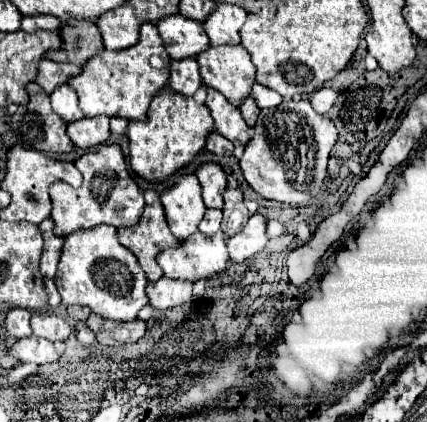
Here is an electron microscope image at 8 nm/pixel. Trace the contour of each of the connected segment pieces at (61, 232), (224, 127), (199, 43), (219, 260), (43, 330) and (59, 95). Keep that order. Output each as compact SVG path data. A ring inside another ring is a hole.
M102 145L98 151L90 151L74 161L76 169L84 175L80 189L72 189L68 183L54 183L50 187L54 233L58 237L70 235L78 229L88 229L100 223L112 227L132 227L138 223L144 211L144 195L138 183L128 173L122 149L118 145Z
M206 87L206 107L210 109L216 131L220 135L224 135L230 141L238 139L244 145L248 143L250 135L248 135L248 129L246 129L246 121L240 115L240 109L230 105L230 101L226 101L226 97L222 93Z
M180 13L162 17L162 21L156 23L156 29L172 59L196 57L210 45L206 31L202 29L202 21L190 21Z
M196 231L190 235L180 249L168 249L158 255L158 263L166 277L196 283L200 279L210 279L228 267L228 237L218 231L214 237L206 237Z
M34 313L32 315L34 335L44 337L48 341L66 341L70 335L70 325L66 319L50 313Z
M60 85L58 89L54 89L54 93L50 93L50 105L54 113L58 113L64 121L76 121L84 117L84 113L78 107L78 97L68 85Z

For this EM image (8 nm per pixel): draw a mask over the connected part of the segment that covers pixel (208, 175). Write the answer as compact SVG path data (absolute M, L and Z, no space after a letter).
M202 163L196 169L196 177L202 185L202 197L206 207L222 209L222 193L226 189L226 173L218 163Z

